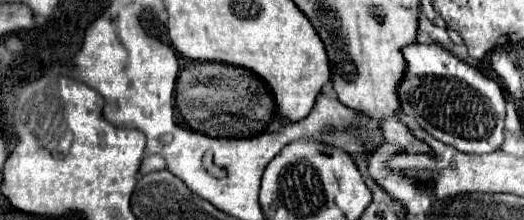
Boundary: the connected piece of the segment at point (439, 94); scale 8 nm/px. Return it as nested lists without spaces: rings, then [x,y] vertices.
[[[411,43],[403,49],[405,73],[397,87],[399,105],[437,141],[467,155],[493,153],[503,143],[505,97],[501,87],[479,69],[457,59],[439,43]]]

